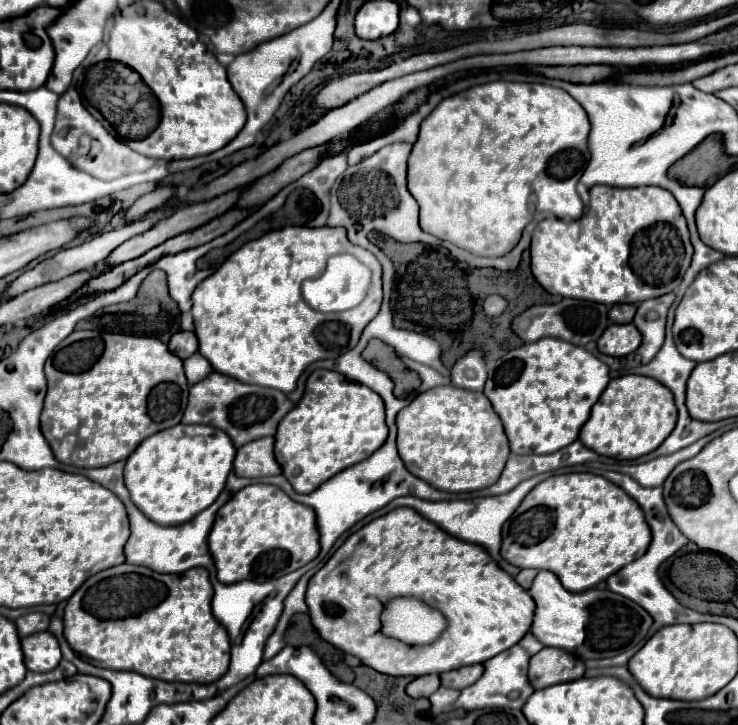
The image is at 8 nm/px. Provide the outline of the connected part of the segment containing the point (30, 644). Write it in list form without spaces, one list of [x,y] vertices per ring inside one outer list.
[[[39,632],[21,638],[21,650],[25,666],[31,672],[49,672],[61,660],[59,644],[55,642],[55,636],[51,636],[51,632]]]

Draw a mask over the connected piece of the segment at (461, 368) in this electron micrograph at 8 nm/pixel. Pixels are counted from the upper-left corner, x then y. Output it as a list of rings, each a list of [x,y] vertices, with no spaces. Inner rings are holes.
[[[479,348],[469,350],[451,368],[451,384],[465,390],[483,390],[487,380],[485,354]]]

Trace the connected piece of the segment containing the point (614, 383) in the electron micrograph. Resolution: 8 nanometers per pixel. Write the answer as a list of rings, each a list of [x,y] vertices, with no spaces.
[[[619,376],[613,378],[601,398],[595,402],[589,420],[581,428],[579,440],[601,456],[635,460],[653,452],[675,428],[677,408],[667,386],[649,376]]]

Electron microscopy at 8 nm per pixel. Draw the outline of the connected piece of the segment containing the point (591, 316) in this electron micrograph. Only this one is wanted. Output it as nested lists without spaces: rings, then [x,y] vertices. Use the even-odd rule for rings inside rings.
[[[563,298],[557,304],[531,306],[519,316],[515,316],[511,322],[513,332],[523,342],[537,342],[541,338],[559,338],[575,346],[585,346],[587,342],[595,342],[607,326],[609,326],[609,318],[607,318],[607,308],[603,304],[583,302],[583,300],[573,300],[573,298]]]

